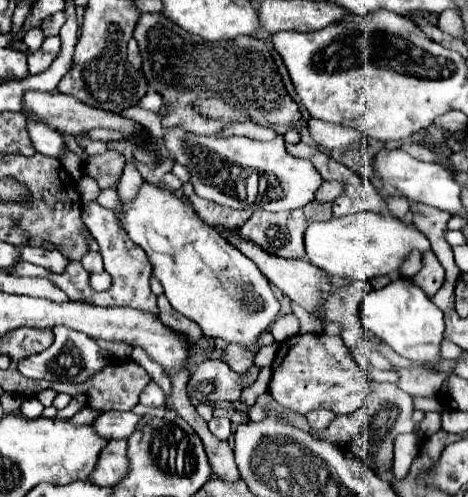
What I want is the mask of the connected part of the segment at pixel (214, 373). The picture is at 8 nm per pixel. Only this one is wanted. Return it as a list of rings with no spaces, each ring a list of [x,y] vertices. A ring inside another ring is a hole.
[[[203,360],[195,374],[191,376],[187,390],[193,394],[199,402],[215,404],[215,402],[233,402],[239,400],[241,390],[257,380],[259,368],[251,366],[251,370],[241,376],[233,372],[225,362],[221,360]]]

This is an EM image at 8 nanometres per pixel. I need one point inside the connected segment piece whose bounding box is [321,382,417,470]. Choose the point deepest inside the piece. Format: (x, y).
(369, 432)

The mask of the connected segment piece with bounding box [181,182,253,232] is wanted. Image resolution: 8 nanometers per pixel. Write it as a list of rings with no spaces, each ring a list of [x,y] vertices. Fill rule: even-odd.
[[[185,182],[183,184],[183,194],[187,196],[187,200],[191,202],[191,206],[197,210],[197,214],[211,226],[217,226],[221,230],[239,230],[249,218],[251,218],[251,210],[233,210],[233,208],[227,208],[227,206],[221,206],[221,204],[215,204],[211,200],[205,200],[205,198],[199,198],[193,190],[193,184],[191,182]]]

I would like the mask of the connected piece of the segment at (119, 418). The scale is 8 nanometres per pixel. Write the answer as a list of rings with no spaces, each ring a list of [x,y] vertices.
[[[131,410],[129,412],[103,412],[97,422],[93,422],[95,430],[103,436],[103,438],[113,438],[113,440],[119,440],[119,438],[129,438],[129,434],[133,434],[133,430],[137,428],[137,422],[141,420],[141,416],[133,414]]]

